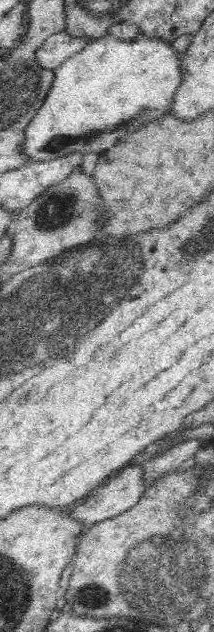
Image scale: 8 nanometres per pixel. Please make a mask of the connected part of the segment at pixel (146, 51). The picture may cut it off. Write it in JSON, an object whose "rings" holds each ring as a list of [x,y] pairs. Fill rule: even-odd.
{"rings":[[[108,35],[85,45],[79,53],[52,70],[51,87],[22,131],[20,153],[27,157],[27,164],[50,161],[75,152],[99,154],[139,125],[161,117],[167,97],[175,93],[180,80],[181,56],[173,50],[171,43],[145,35],[133,40],[119,40]]]}

